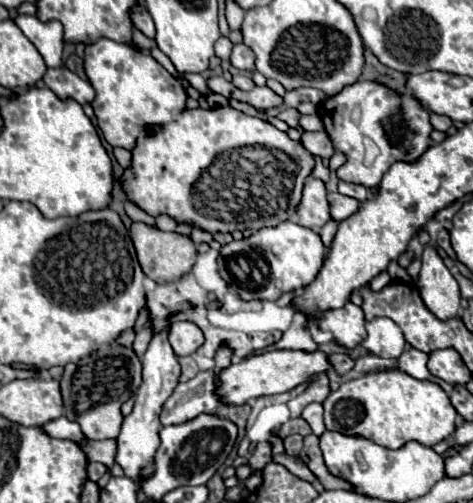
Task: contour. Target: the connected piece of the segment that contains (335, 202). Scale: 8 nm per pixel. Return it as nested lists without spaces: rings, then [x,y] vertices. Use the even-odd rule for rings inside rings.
[[[329,193],[327,201],[329,201],[329,207],[331,207],[331,219],[337,221],[337,223],[349,219],[359,209],[359,201],[345,197],[341,193]]]

